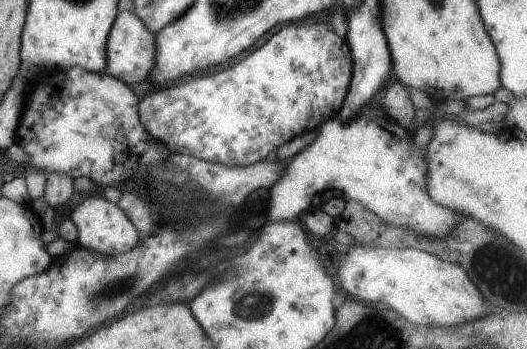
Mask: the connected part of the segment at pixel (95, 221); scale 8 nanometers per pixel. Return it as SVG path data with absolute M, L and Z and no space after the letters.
M98 195L84 197L84 201L80 201L72 209L70 219L77 229L76 245L100 255L115 256L130 251L141 237L141 234L136 232L134 225L115 203L109 202Z

